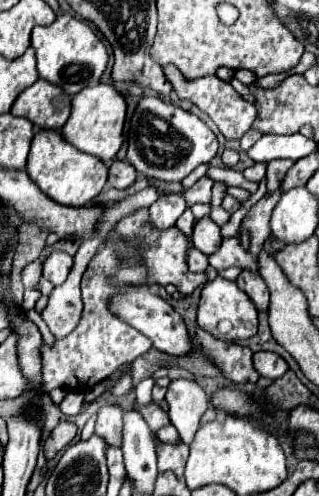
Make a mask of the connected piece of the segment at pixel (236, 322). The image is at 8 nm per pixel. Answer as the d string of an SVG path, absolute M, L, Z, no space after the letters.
M217 276L201 290L201 300L197 306L197 324L217 340L239 342L251 338L257 332L257 310L235 282Z

